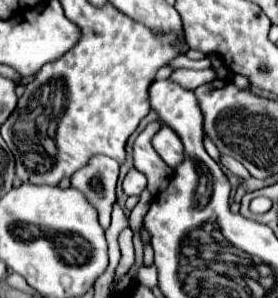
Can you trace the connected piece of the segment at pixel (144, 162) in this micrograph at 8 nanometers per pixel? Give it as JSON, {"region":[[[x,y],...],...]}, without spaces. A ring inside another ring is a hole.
{"region":[[[159,120],[147,124],[145,130],[137,136],[133,146],[135,168],[147,176],[147,190],[151,192],[151,196],[165,190],[165,186],[173,176],[173,170],[169,170],[169,166],[159,158],[159,154],[151,146],[151,138],[159,128],[161,128]]]}

